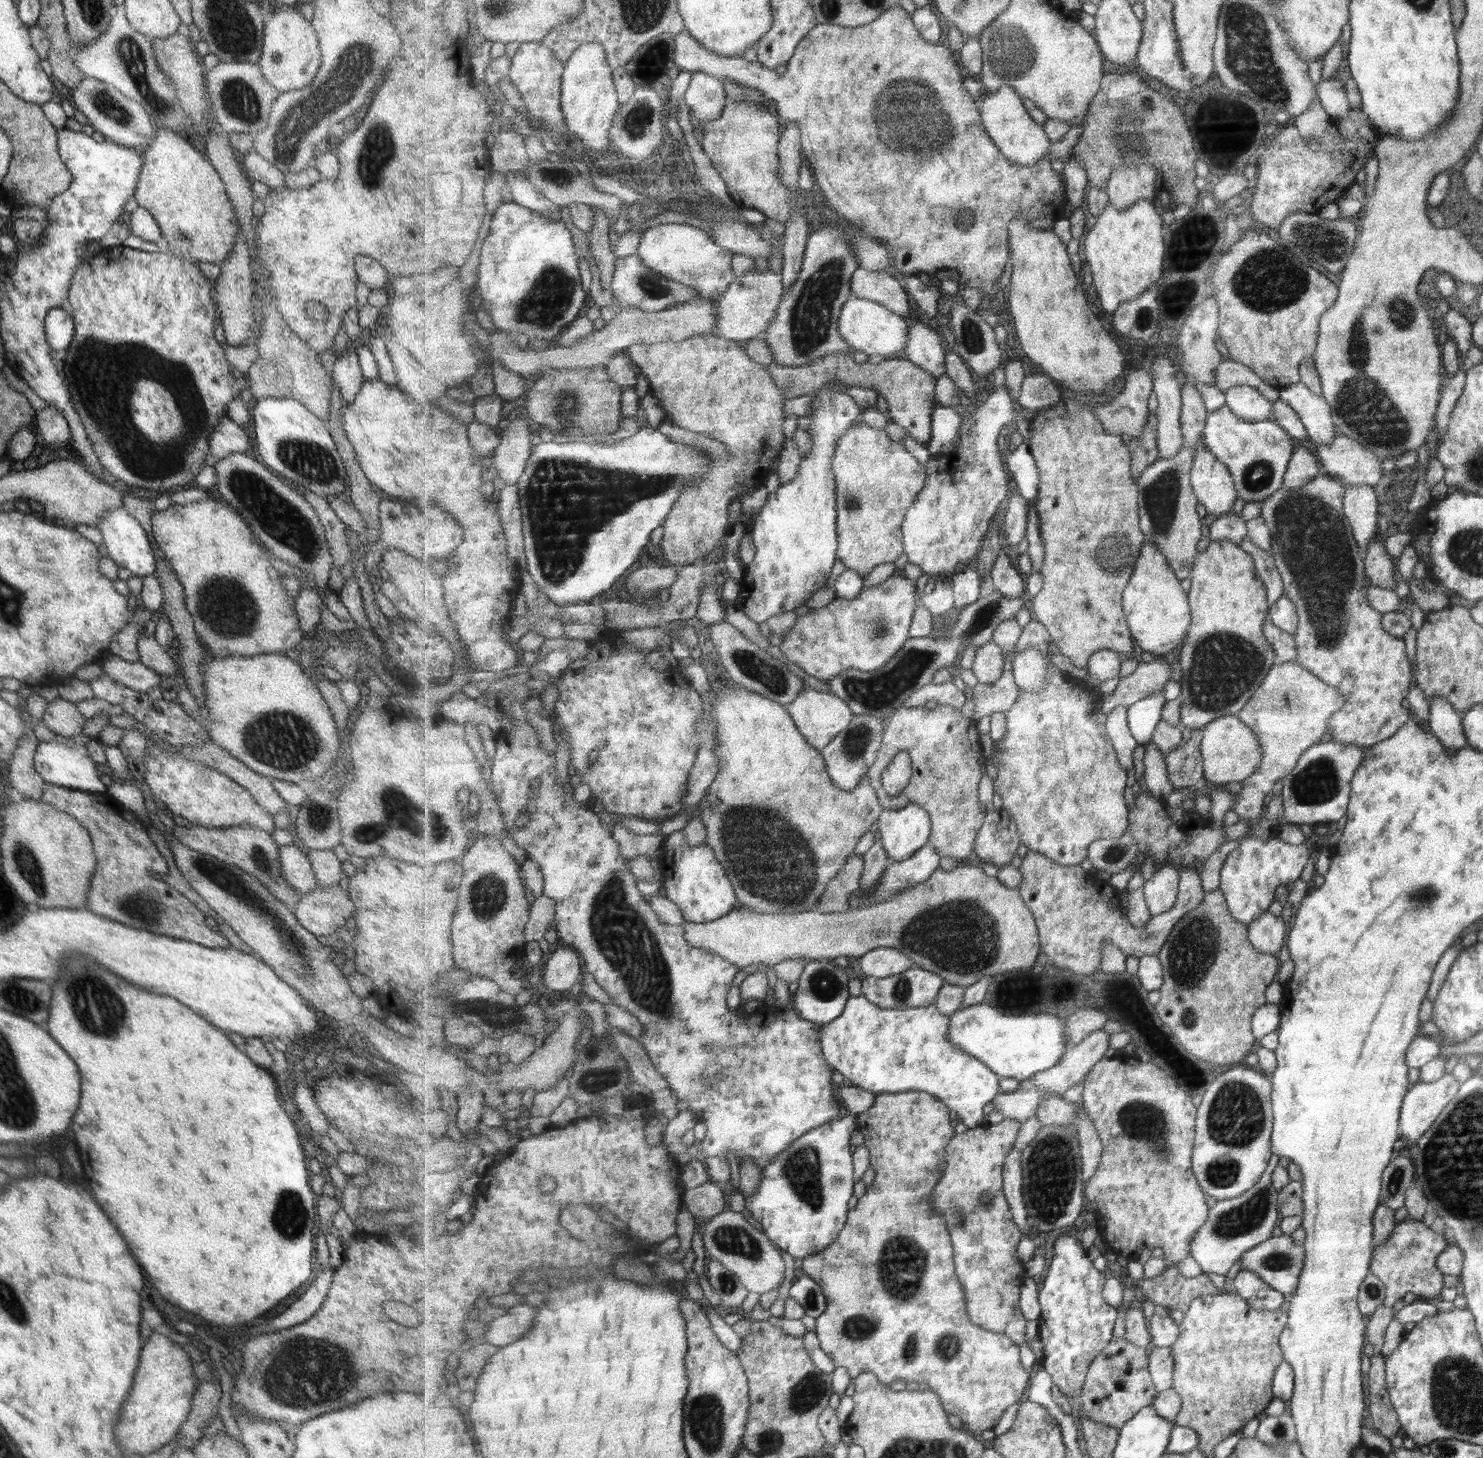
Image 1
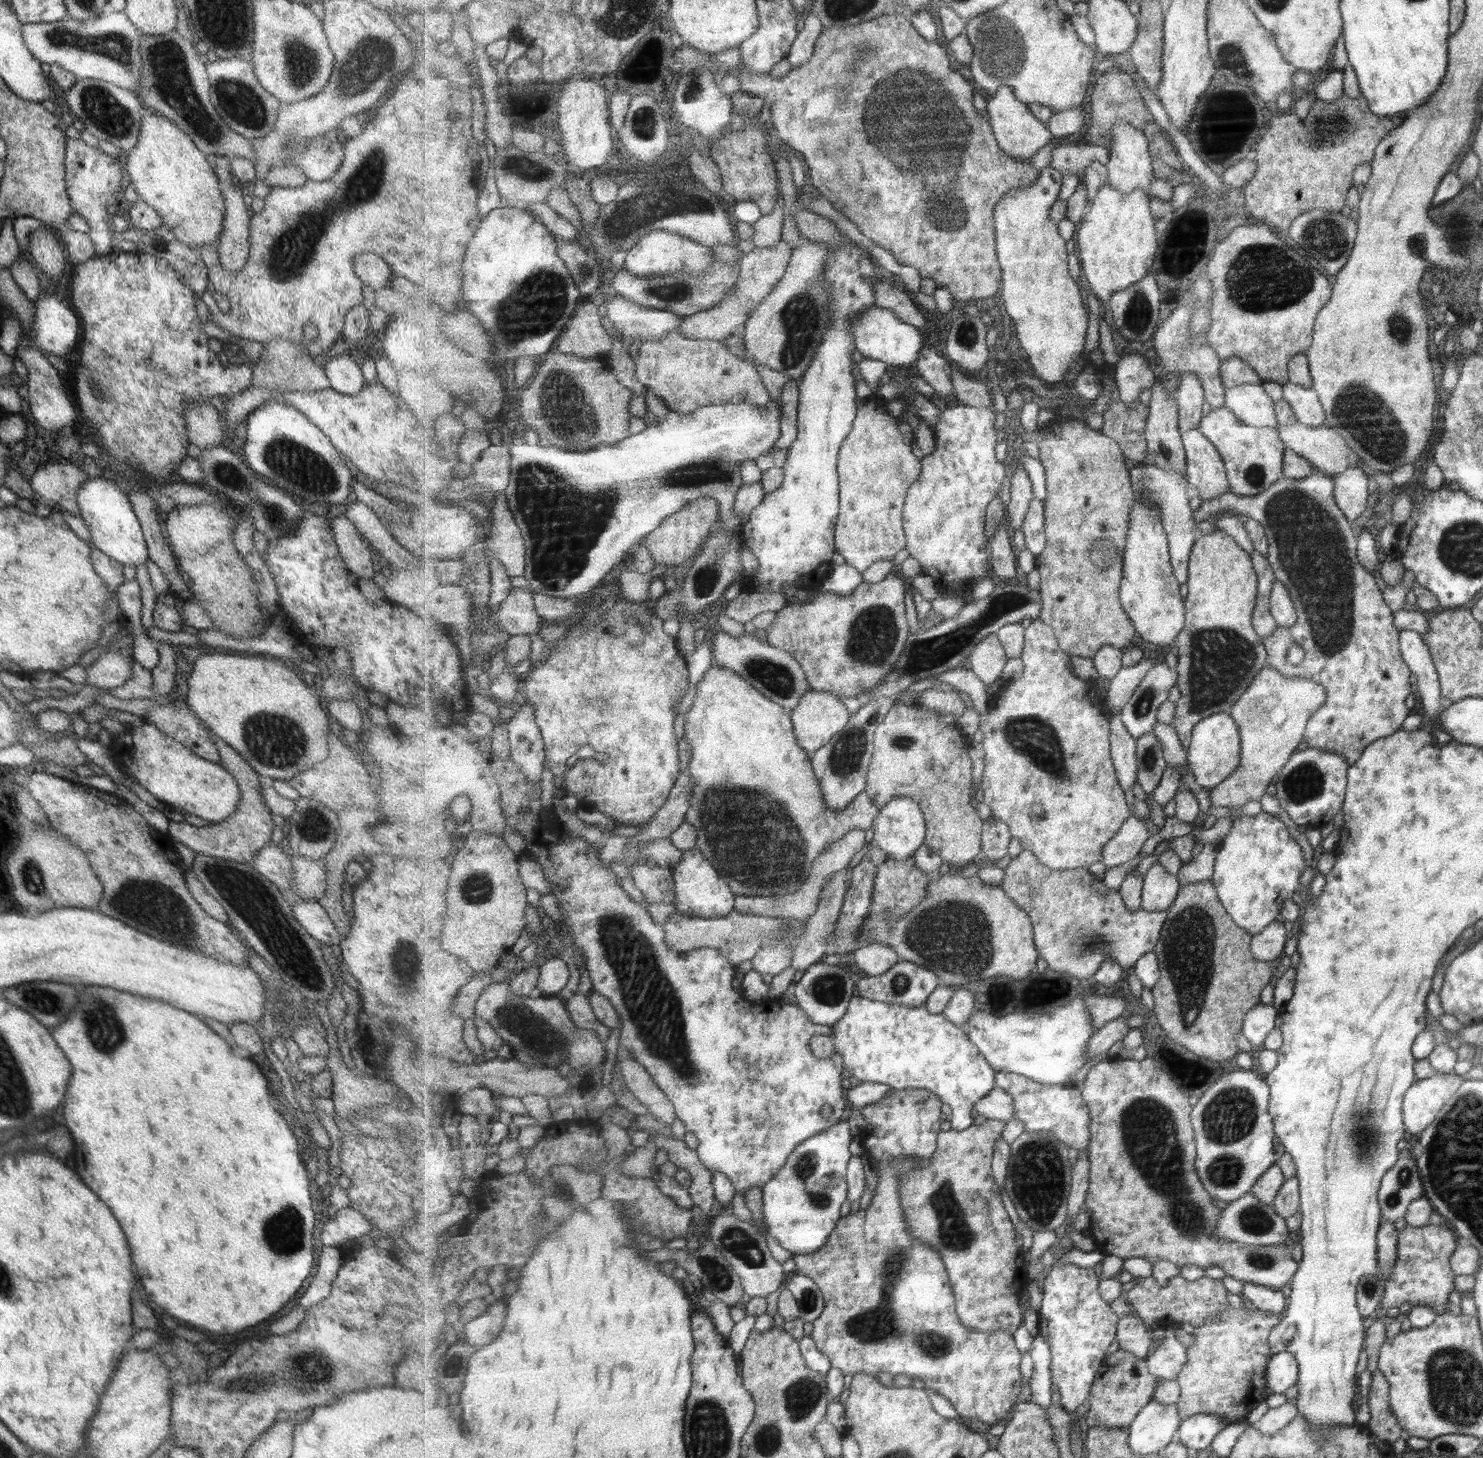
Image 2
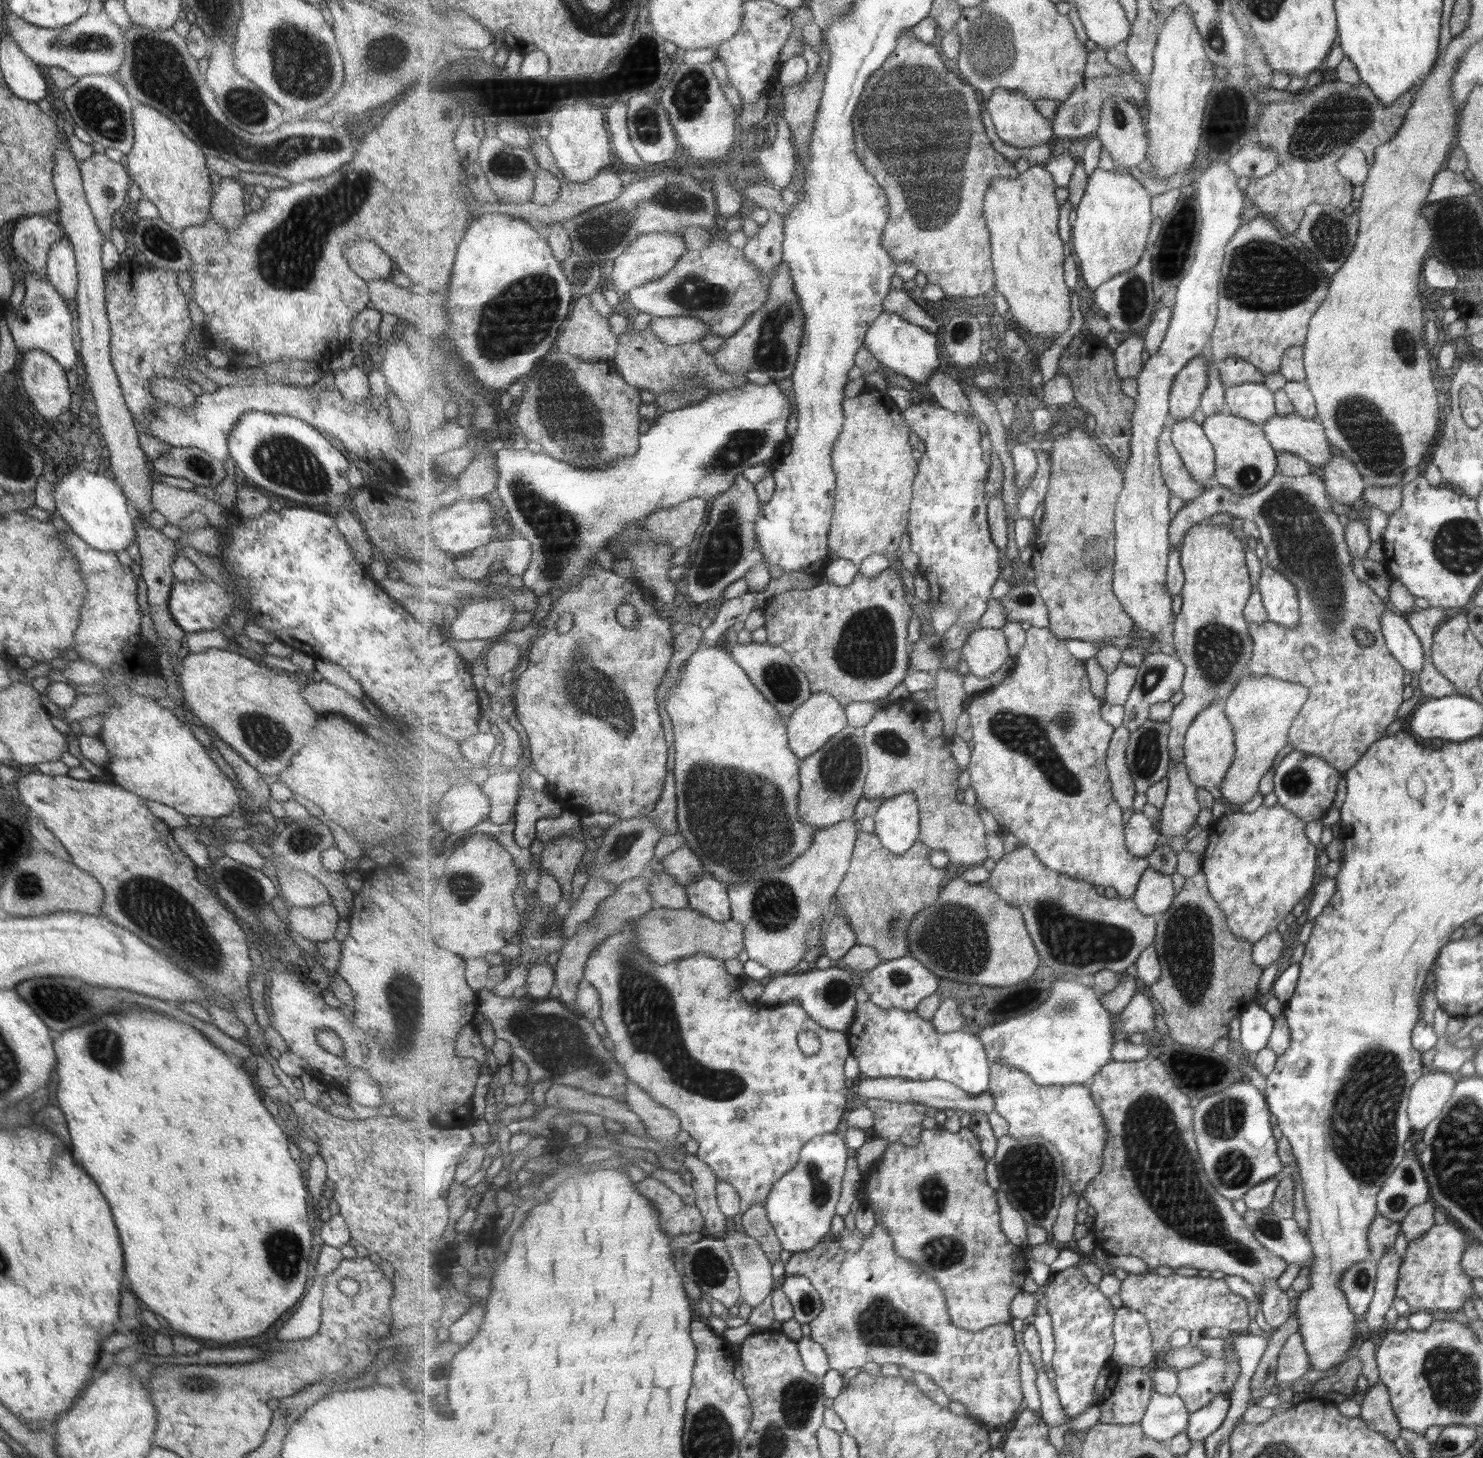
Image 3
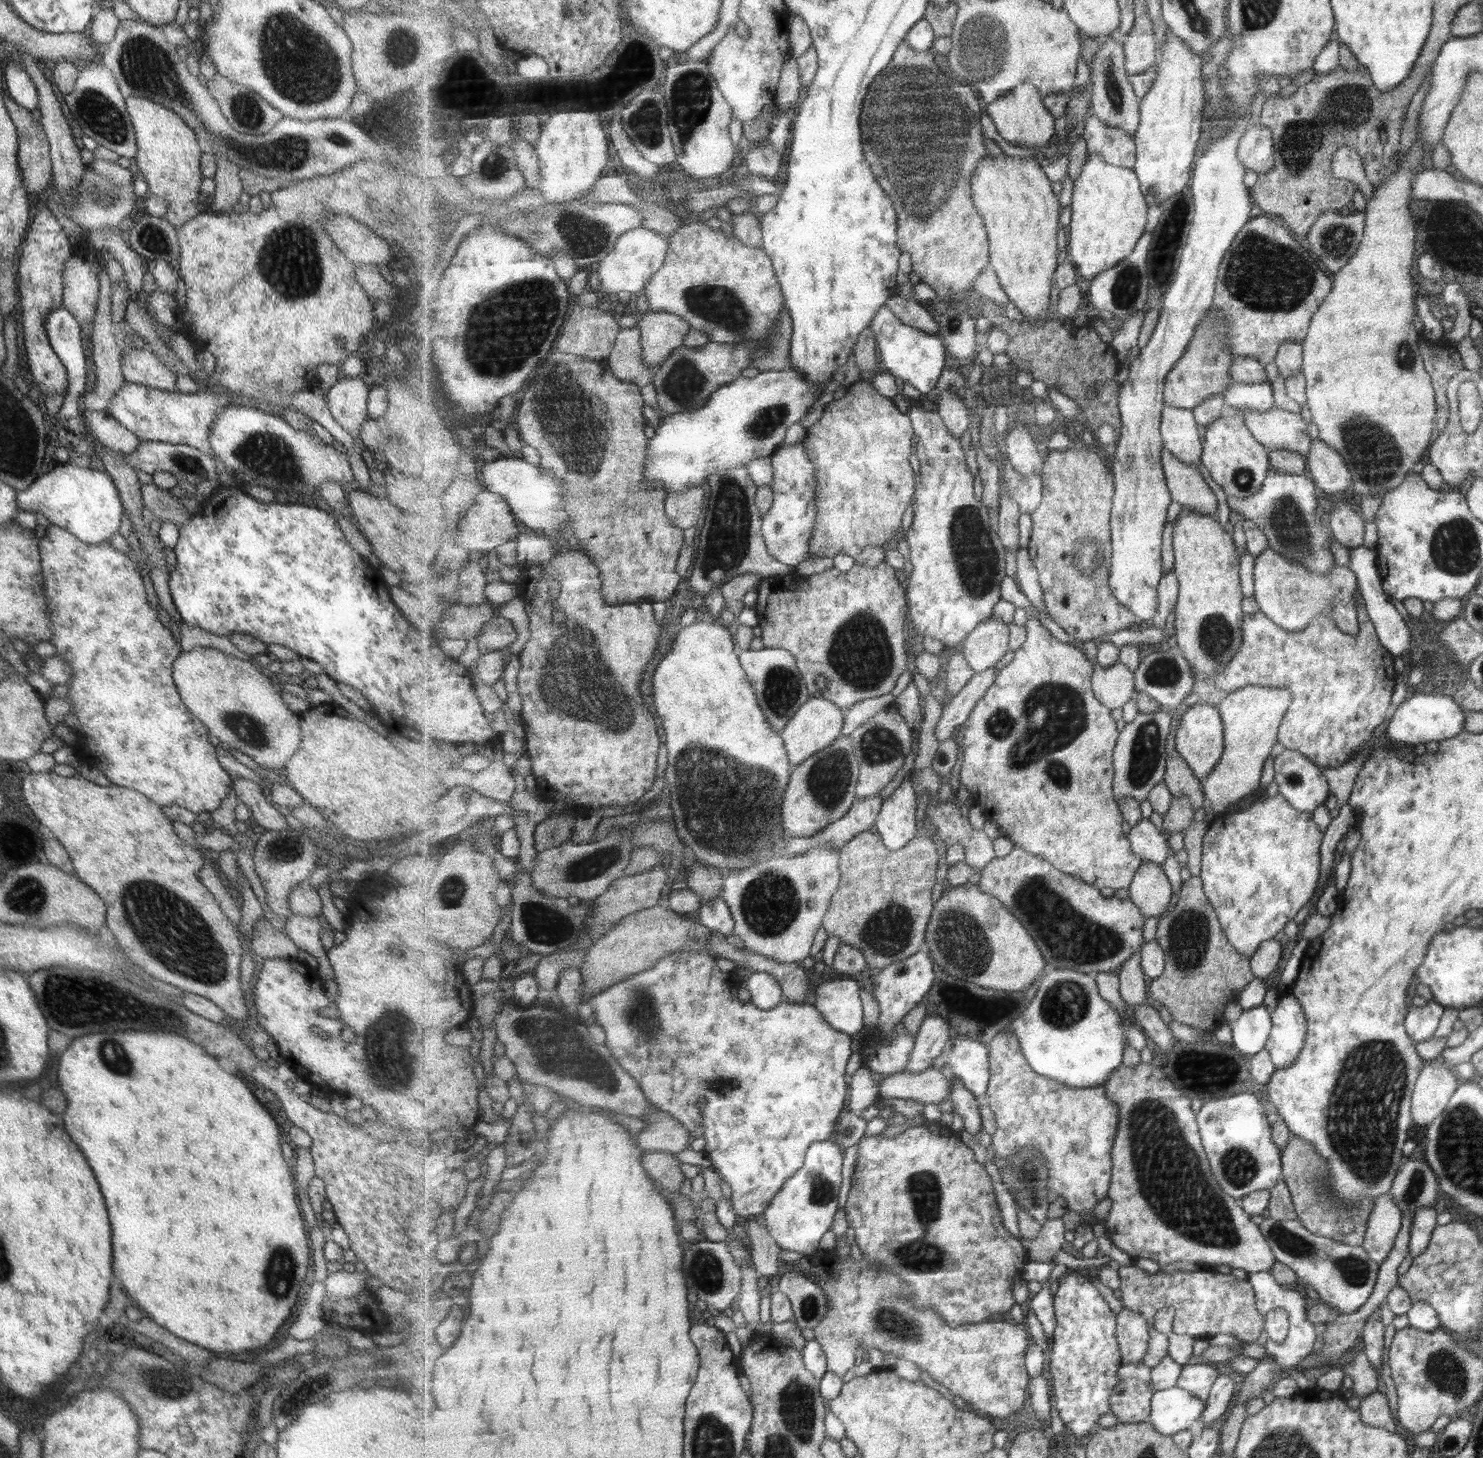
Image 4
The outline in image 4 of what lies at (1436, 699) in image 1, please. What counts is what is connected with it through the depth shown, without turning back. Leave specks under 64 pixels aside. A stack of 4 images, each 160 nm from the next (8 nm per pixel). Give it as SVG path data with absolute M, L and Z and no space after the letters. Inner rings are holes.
M1363 545L1347 548L1347 550L1349 551L1349 564L1347 568L1351 569L1351 572L1356 576L1358 591L1362 596L1368 620L1374 627L1379 644L1392 657L1406 657L1408 654L1407 646L1409 646L1411 636L1401 616L1397 613L1389 598L1383 594L1377 574L1376 552Z

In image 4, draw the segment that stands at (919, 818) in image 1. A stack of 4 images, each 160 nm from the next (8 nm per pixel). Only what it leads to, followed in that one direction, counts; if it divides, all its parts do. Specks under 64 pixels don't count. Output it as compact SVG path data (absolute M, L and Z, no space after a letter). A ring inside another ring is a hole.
M907 775L901 784L884 800L879 818L877 818L877 833L882 836L886 848L889 850L902 850L910 845L921 834L917 831L917 801L918 794L914 789L914 783Z

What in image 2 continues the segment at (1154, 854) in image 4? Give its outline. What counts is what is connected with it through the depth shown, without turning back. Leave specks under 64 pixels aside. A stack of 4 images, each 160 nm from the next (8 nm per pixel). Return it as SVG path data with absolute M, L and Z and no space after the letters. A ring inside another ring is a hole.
M1135 814L1131 815L1117 836L1111 838L1111 842L1103 850L1103 864L1108 869L1133 860L1140 854L1140 850L1147 840L1149 840L1147 824L1139 818L1135 818Z

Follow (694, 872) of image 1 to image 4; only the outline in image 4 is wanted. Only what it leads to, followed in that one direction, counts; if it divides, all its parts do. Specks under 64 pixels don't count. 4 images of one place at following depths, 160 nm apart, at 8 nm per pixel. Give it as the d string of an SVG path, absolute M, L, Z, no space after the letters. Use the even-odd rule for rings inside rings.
M723 898L702 899L697 918L713 932L720 932L731 939L736 925L730 906Z

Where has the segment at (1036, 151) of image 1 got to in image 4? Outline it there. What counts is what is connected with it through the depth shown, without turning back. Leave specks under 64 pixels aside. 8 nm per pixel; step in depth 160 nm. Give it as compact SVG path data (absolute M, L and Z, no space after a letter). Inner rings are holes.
M1029 82L1008 90L997 101L987 104L986 114L995 121L1003 139L1017 147L1042 147L1056 134L1056 118L1043 102L1038 87Z

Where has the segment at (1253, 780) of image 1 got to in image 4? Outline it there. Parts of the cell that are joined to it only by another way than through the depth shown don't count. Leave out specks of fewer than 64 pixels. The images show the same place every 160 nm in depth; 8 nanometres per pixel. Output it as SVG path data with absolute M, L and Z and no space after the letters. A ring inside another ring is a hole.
M1255 685L1232 690L1218 702L1216 709L1219 710L1219 714L1223 714L1223 730L1227 730L1227 742L1222 742L1222 745L1227 746L1227 750L1222 750L1223 758L1219 757L1219 766L1215 765L1211 774L1202 781L1206 798L1210 801L1209 810L1212 814L1225 813L1227 804L1237 803L1245 794L1249 794L1253 788L1257 788L1263 760L1269 756L1269 750L1276 742L1277 726L1279 726L1290 702L1290 694L1284 688Z

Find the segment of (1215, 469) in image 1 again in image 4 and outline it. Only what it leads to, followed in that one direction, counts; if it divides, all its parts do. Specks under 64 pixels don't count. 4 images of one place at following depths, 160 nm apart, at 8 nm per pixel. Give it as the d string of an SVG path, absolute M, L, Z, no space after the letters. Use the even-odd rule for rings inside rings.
M1166 405L1160 429L1165 448L1177 458L1195 467L1202 463L1204 446L1199 436L1199 424L1191 410Z

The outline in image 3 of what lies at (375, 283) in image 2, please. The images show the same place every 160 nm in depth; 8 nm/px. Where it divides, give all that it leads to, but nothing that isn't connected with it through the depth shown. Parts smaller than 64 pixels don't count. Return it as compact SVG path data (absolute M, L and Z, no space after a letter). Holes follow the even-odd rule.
M355 240L346 244L342 255L348 267L365 283L397 278L389 255L371 240Z

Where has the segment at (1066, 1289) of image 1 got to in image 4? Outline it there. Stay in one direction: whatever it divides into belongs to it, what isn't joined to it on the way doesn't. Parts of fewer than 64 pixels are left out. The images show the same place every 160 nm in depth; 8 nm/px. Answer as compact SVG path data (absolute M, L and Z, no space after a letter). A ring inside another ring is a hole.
M1071 1273L1061 1277L1054 1296L1058 1324L1053 1335L1053 1349L1047 1373L1054 1381L1053 1393L1060 1418L1065 1422L1065 1428L1070 1431L1071 1437L1080 1439L1082 1436L1087 1436L1089 1430L1099 1427L1097 1420L1103 1414L1111 1412L1110 1398L1115 1386L1119 1385L1117 1370L1123 1365L1117 1342L1117 1313L1109 1307L1109 1303L1097 1290L1097 1286L1083 1275Z

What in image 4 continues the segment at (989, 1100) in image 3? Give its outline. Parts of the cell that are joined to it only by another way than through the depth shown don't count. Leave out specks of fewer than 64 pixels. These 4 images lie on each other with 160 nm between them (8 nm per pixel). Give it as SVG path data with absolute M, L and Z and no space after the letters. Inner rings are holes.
M931 1068L922 1073L907 1070L885 1077L880 1082L880 1094L887 1099L920 1102L938 1106L950 1099L952 1084L943 1071Z

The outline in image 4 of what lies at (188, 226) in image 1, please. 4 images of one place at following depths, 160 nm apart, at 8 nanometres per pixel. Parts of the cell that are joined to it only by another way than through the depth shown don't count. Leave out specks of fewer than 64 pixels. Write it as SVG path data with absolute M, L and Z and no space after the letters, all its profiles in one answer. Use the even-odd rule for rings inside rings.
M135 97L124 98L124 103L134 130L134 163L148 186L147 193L168 202L163 218L174 227L180 227L198 213L196 196L203 176L200 171L202 153L196 136L176 114L160 104Z

